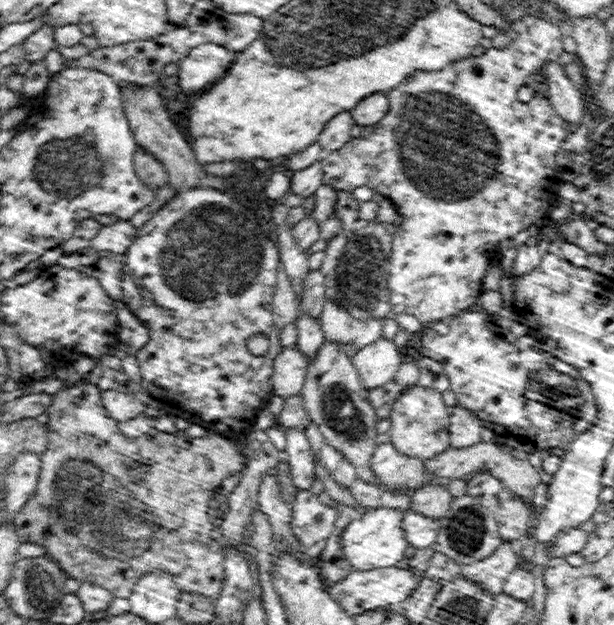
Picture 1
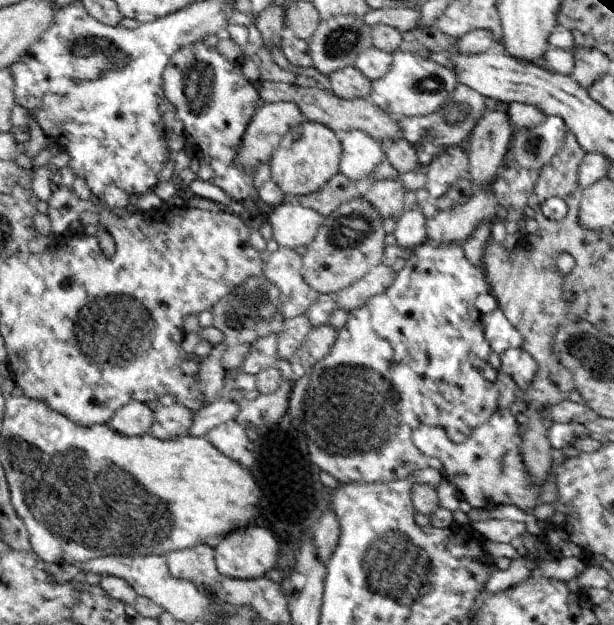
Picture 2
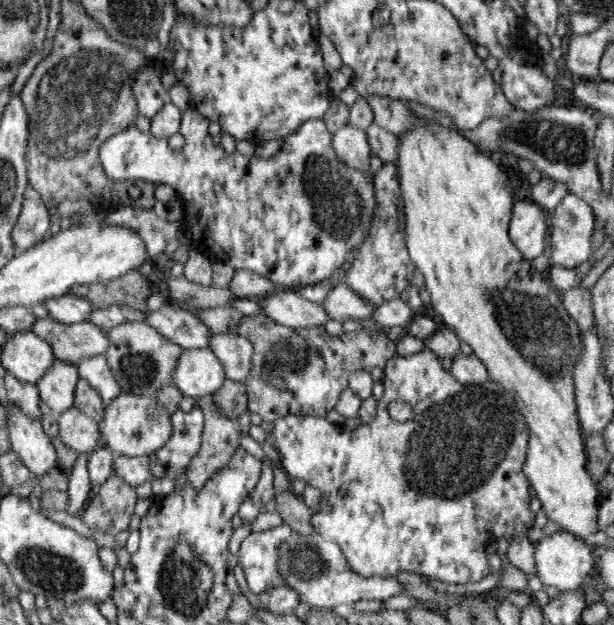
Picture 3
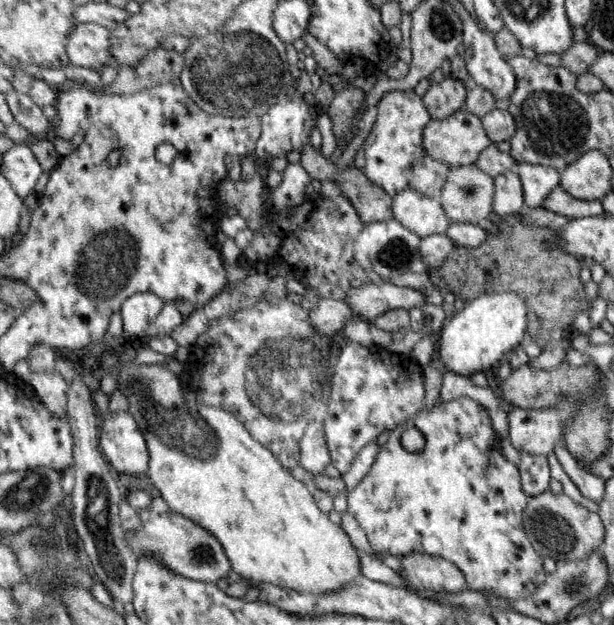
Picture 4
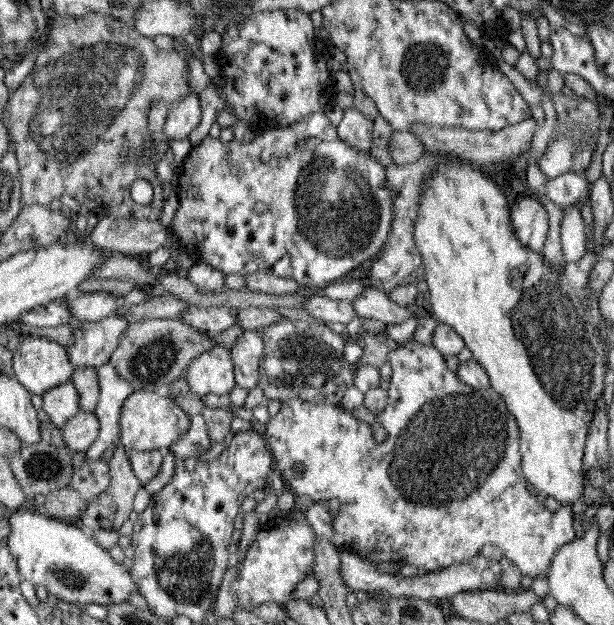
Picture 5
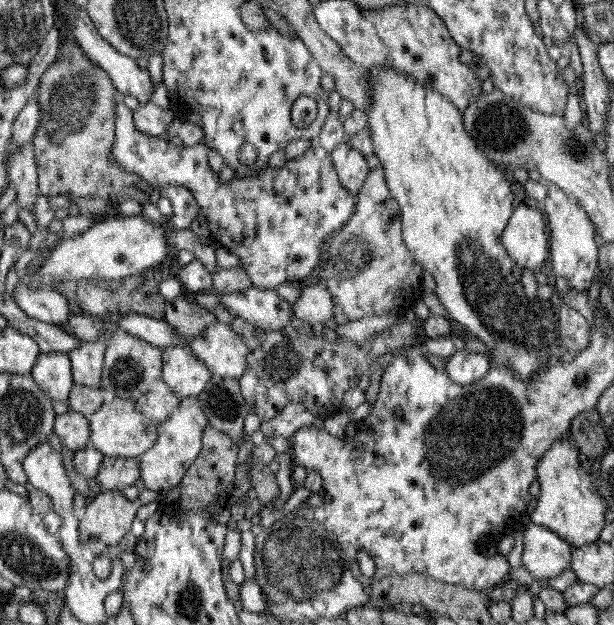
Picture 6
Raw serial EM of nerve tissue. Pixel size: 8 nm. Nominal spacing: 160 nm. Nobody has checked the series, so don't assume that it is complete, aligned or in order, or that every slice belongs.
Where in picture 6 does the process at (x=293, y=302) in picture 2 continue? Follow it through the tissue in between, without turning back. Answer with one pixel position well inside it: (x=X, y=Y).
(x=226, y=355)

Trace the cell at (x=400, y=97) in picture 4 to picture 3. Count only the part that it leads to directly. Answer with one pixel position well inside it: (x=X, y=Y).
(x=173, y=459)

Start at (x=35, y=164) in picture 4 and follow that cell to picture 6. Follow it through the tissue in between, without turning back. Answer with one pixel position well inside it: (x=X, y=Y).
(x=545, y=555)

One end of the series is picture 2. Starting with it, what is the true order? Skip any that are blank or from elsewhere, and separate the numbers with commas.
2, 1, 5, 3, 6, 4

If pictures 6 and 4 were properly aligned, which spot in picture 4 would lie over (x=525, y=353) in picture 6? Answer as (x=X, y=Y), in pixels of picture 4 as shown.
(x=87, y=344)

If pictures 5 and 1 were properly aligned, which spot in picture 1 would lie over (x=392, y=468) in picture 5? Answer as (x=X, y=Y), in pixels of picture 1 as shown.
(x=463, y=194)

